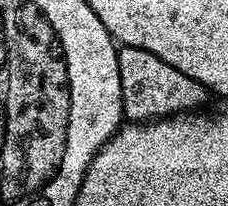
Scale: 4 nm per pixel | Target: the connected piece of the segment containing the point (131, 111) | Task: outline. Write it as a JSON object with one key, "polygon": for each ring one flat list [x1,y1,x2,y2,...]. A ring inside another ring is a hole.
{"polygon":[[135,45,123,46,118,50,118,70,122,80,122,104,124,118,129,123,155,122,158,118,170,118,174,114,187,114,201,109,209,91,190,74,178,72,168,60,158,60,154,52,146,52]]}

